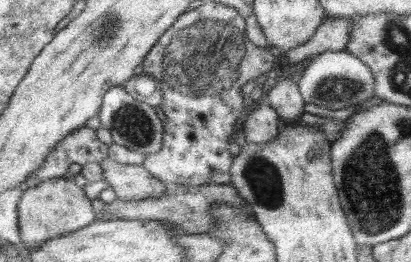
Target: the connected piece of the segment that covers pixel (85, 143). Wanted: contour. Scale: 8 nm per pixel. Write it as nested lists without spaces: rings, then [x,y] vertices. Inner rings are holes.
[[[83,127],[69,134],[47,157],[47,163],[33,174],[29,174],[26,185],[29,188],[55,178],[67,178],[69,167],[87,163],[101,164],[109,159],[109,146],[97,139],[95,129]]]

